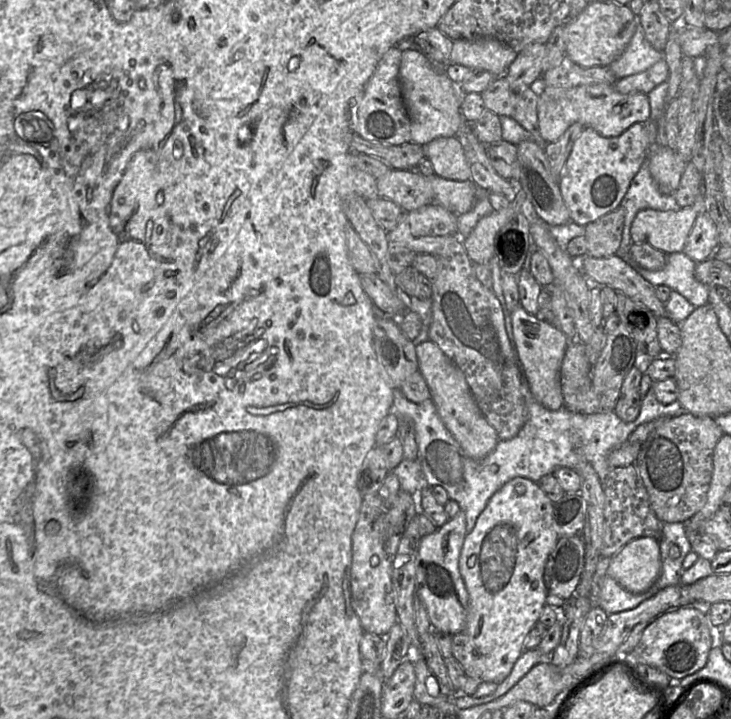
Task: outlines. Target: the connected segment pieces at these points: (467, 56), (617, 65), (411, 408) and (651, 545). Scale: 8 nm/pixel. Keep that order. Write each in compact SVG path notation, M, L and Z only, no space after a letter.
M493 38L458 39L453 40L450 63L488 71L500 77L507 72L517 55L510 46Z
M637 22L636 31L622 55L612 62L608 68L617 79L643 72L664 58L664 53L654 49L647 41L641 23Z
M505 309L504 317L505 328L514 353L514 358L521 371L520 379L522 384L522 393L525 397L528 409L528 419L517 436L511 440L500 440L495 449L485 458L480 460L473 459L464 452L459 443L455 440L455 438L443 424L437 412L436 406L431 398L421 403L414 403L408 400L400 391L400 389L393 389L394 399L392 412L399 417L399 422L401 417L410 417L414 423L415 438L418 447L417 460L421 465L424 485L431 488L436 485L442 486L447 491L449 499L454 500L459 504L460 511L464 512L466 516L467 533L474 529L477 518L486 507L487 502L491 496L511 479L516 477L523 477L534 482L538 482L543 476L553 474L554 471L559 467L568 467L578 472L580 465L590 464L597 473L604 487L604 481L612 469L608 464L608 455L613 450L619 448L625 441L627 441L629 436L639 425L657 419L672 418L683 413L688 413L681 407L678 401L672 402L670 404L660 403L655 397L653 387L650 387L647 394L643 397L641 401L640 413L637 419L633 422L622 421L616 415L615 411L601 411L595 414L587 415L571 412L565 407L562 407L556 411L546 409L535 400L525 378L522 366L518 358L516 343L514 340L511 311Z
M652 537L631 540L610 559L607 575L624 589L639 594L647 591L661 572L659 541Z

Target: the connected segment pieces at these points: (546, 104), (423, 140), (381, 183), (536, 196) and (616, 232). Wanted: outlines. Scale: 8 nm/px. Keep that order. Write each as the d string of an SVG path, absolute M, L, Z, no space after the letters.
M580 85L572 88L540 87L538 99L538 124L543 140L549 144L557 141L565 131L578 122L591 127L604 137L621 135L635 123L650 119L648 94L637 92L622 94L614 85Z
M419 49L402 52L399 81L411 122L411 142L423 146L438 137L456 136L465 122L461 113L465 94L460 89L460 84L455 84L445 70L436 69L431 60Z
M390 169L376 182L379 197L393 201L405 212L435 202L430 183L416 171Z
M532 139L517 144L519 181L538 216L549 226L563 225L571 221L570 212L563 200L559 180L552 174L545 148Z
M621 206L585 226L587 254L595 257L615 255L622 240L625 212Z

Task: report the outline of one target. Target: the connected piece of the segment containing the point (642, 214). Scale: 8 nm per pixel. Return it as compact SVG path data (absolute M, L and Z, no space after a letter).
M703 194L692 206L681 208L678 211L658 211L653 209L640 210L631 224L631 238L633 243L648 243L652 247L666 254L683 252L687 238L693 228L697 216L705 211Z

